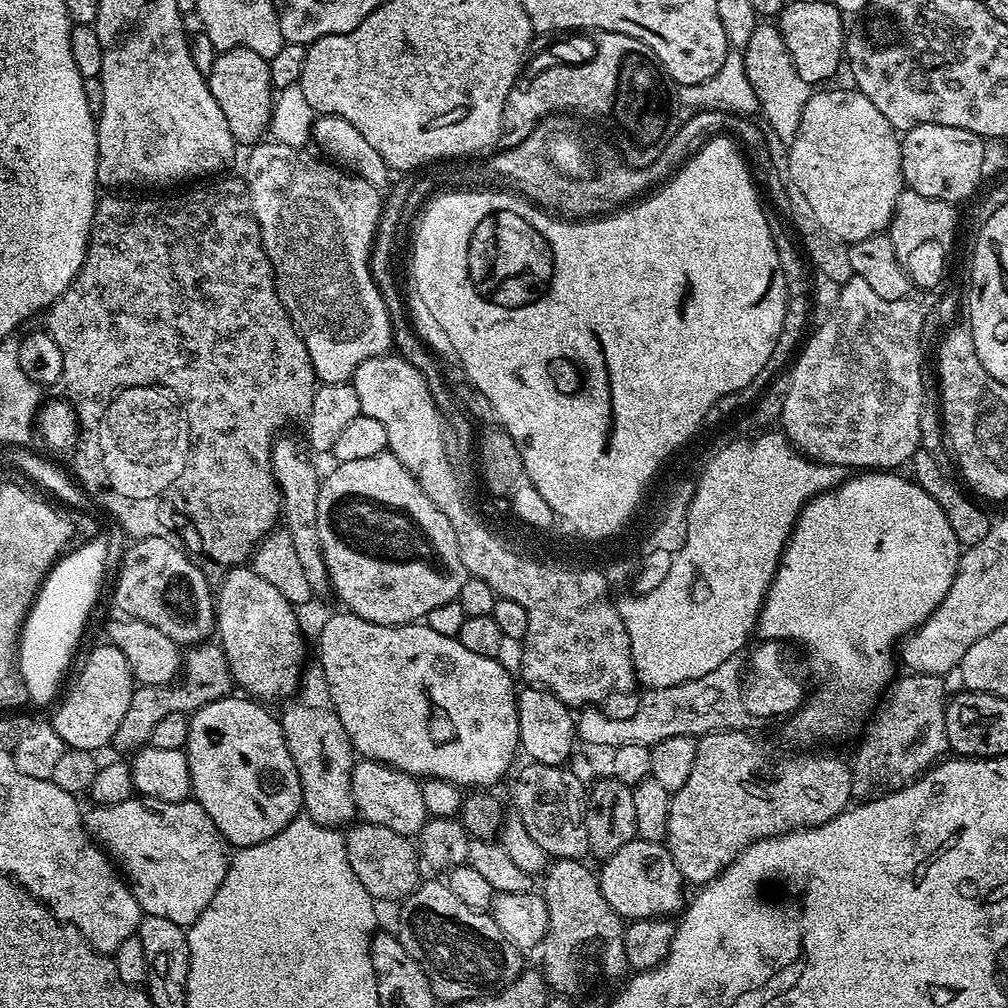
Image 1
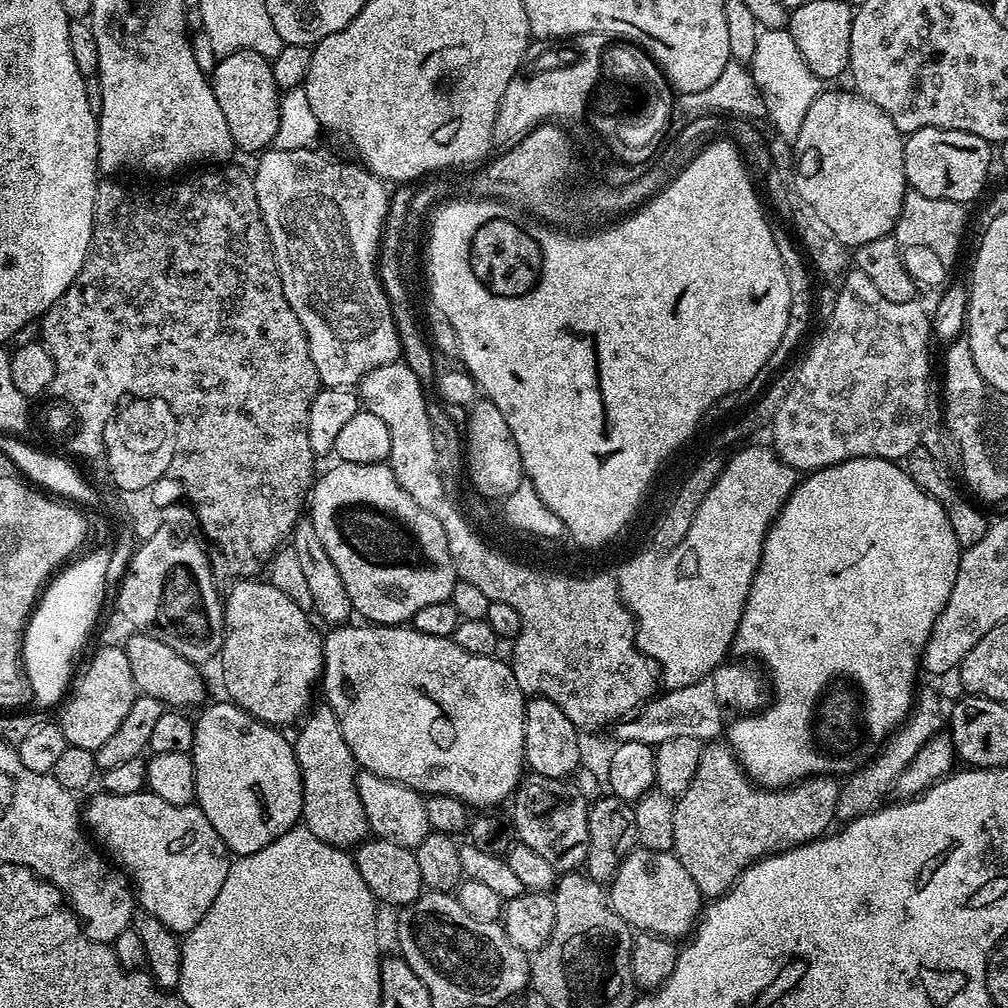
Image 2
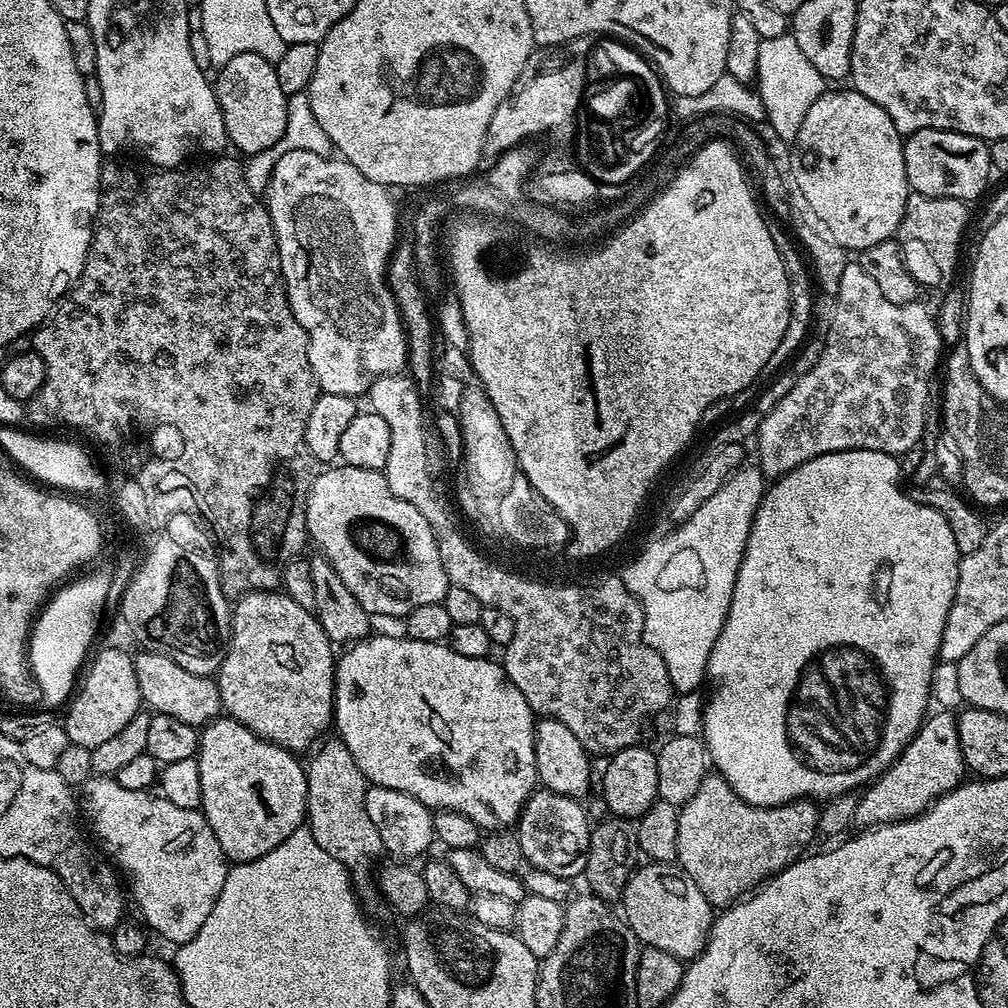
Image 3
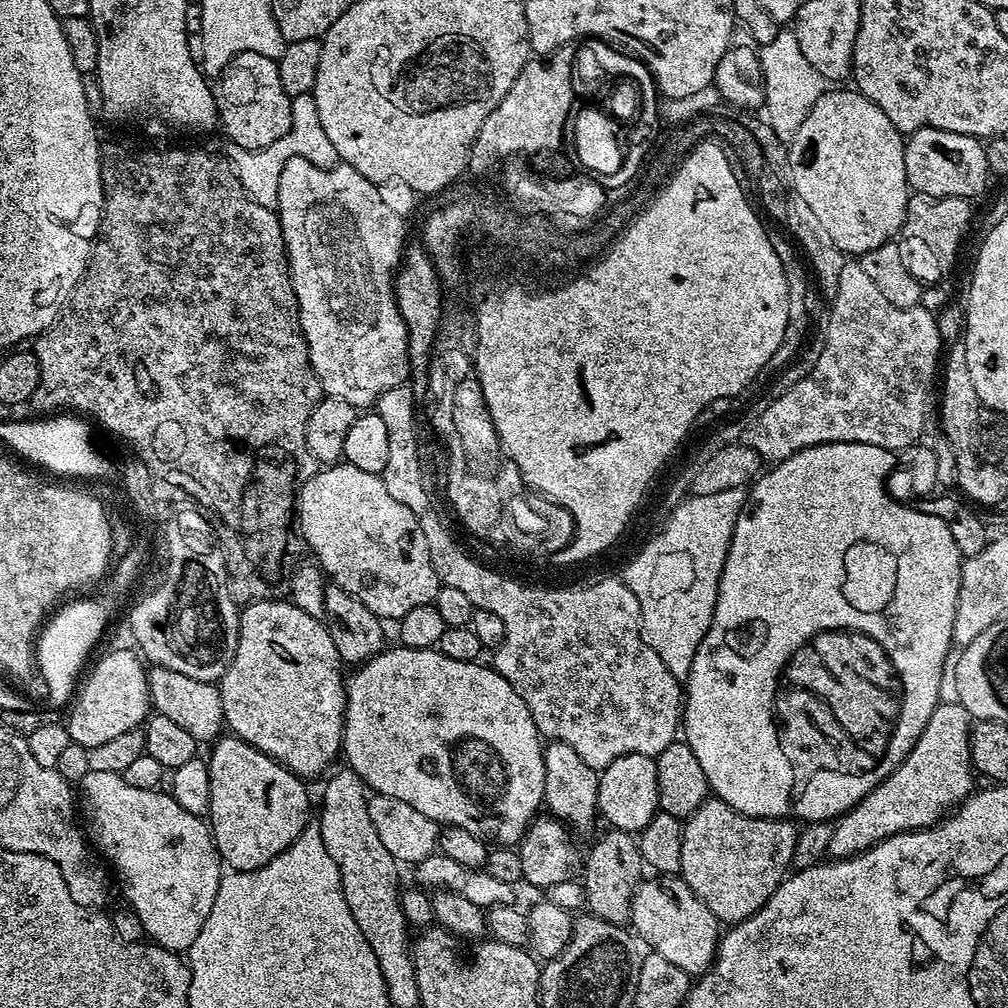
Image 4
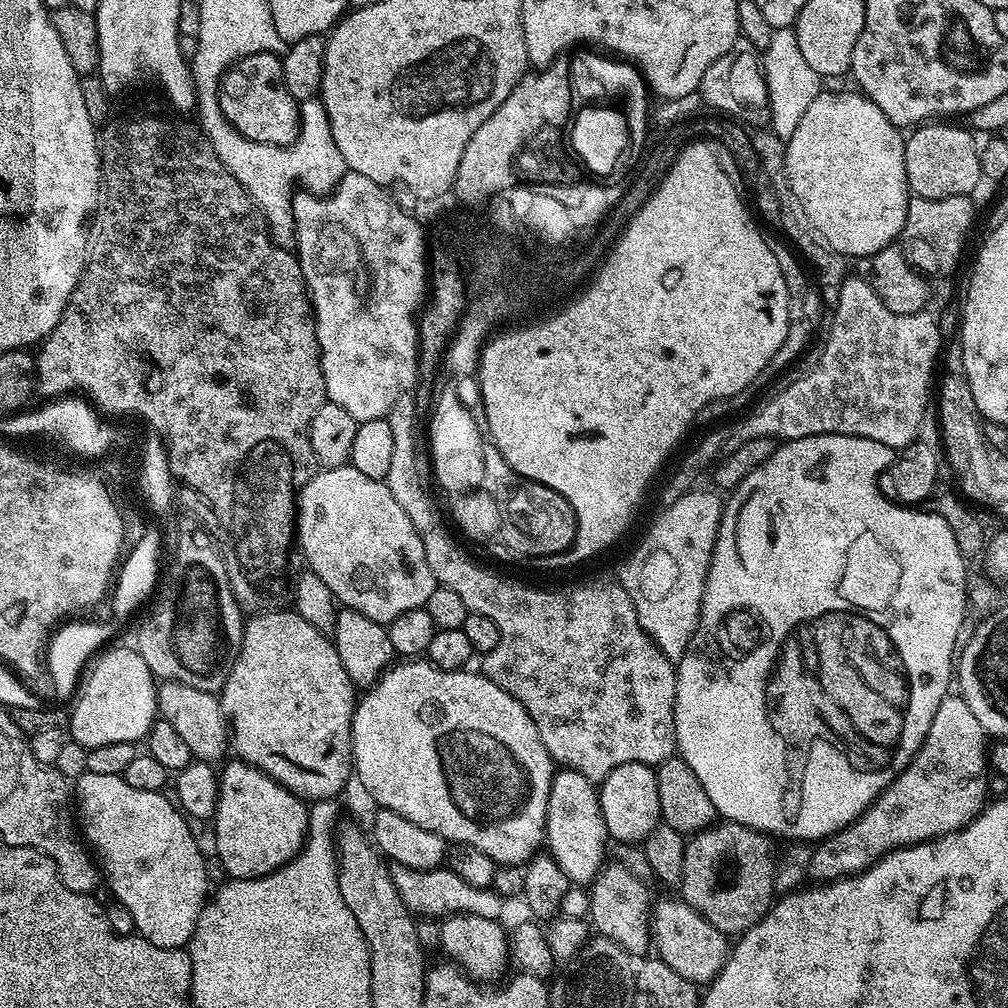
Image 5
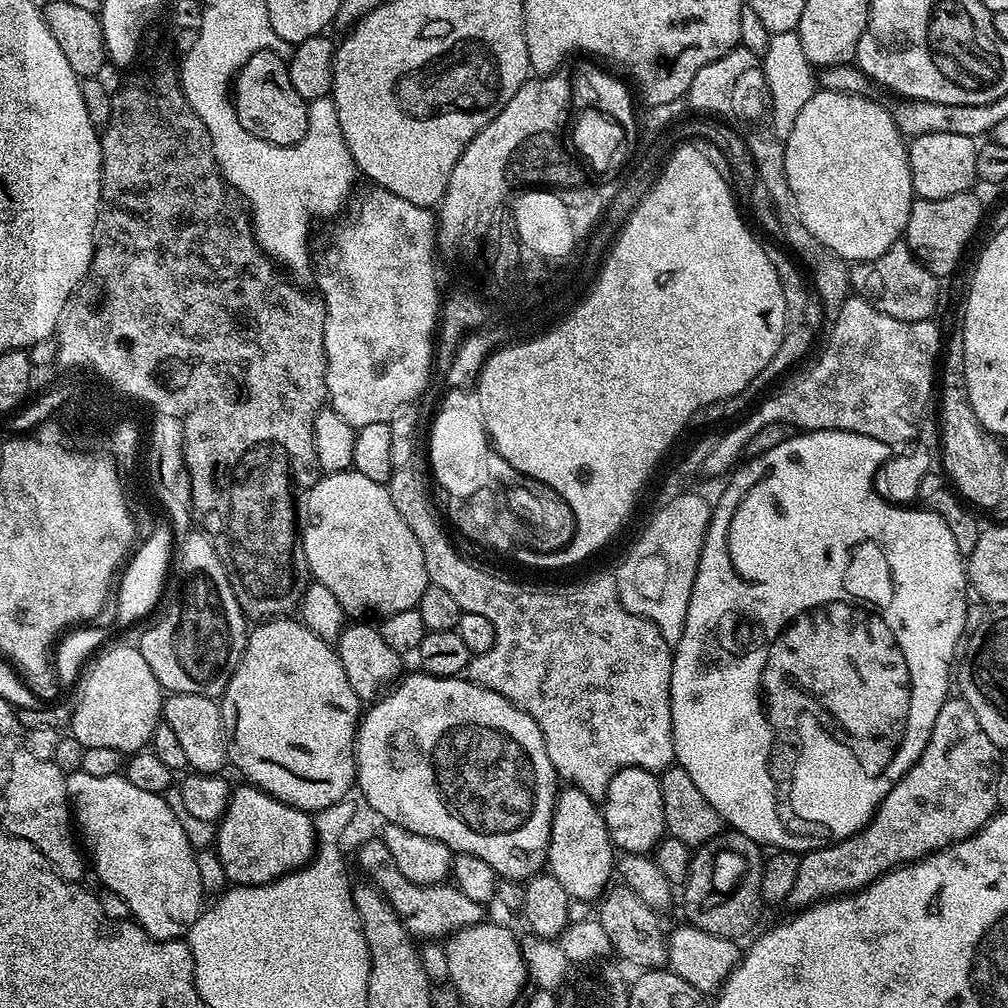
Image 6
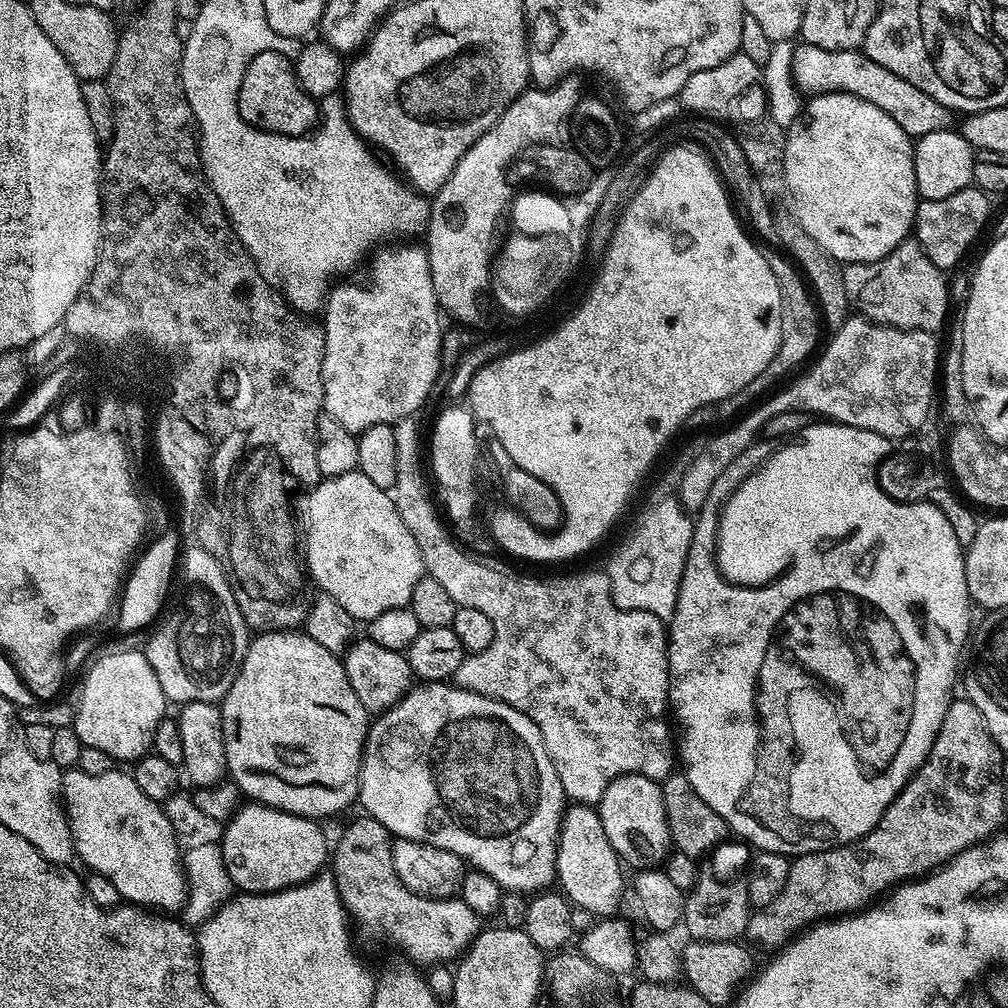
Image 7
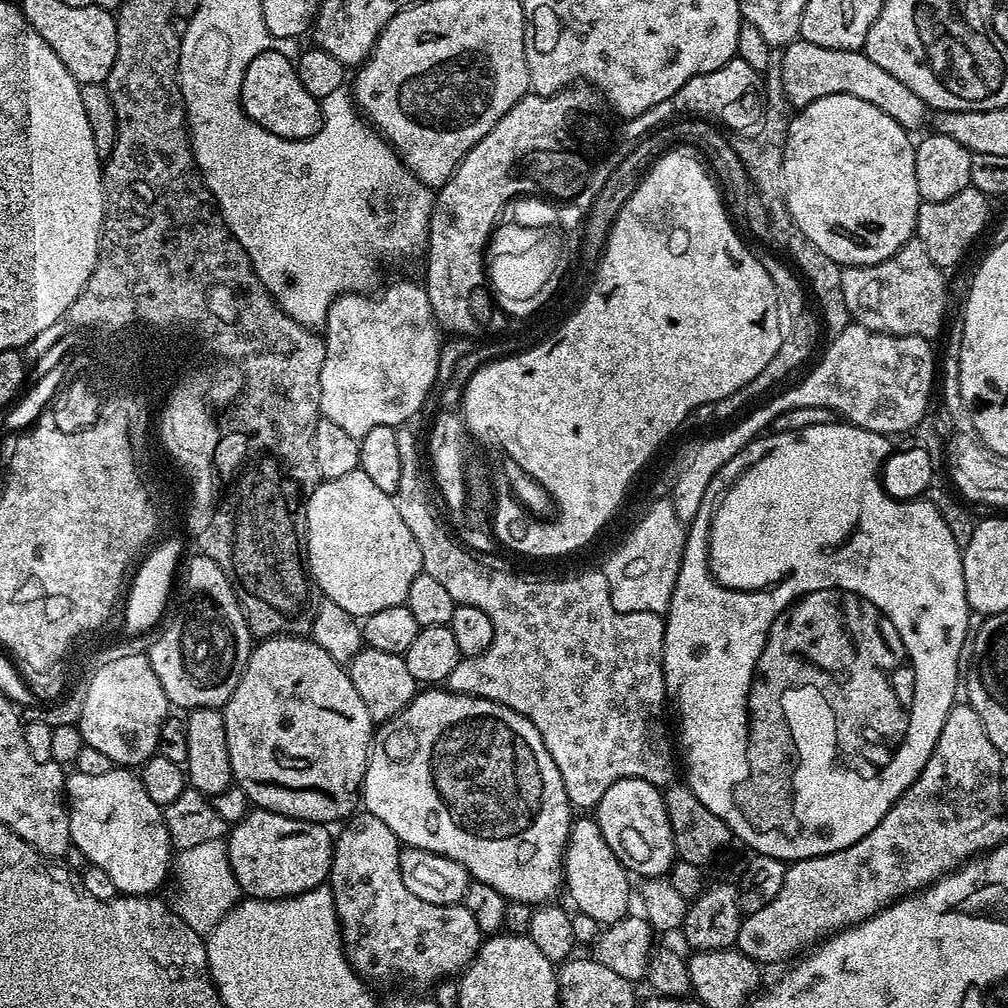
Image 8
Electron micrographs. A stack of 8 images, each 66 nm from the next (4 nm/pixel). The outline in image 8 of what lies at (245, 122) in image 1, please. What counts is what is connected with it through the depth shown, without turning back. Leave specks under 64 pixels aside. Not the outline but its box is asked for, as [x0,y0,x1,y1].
[240,51,322,140]

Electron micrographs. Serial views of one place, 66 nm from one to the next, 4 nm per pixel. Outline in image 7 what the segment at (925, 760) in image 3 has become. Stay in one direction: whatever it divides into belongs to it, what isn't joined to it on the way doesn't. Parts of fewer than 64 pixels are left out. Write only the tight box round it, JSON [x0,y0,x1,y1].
[747,698,1006,949]

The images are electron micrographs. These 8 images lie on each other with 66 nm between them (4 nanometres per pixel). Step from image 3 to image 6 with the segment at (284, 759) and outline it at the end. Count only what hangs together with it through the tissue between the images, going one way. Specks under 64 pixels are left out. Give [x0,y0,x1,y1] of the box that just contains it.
[214,782,318,885]

